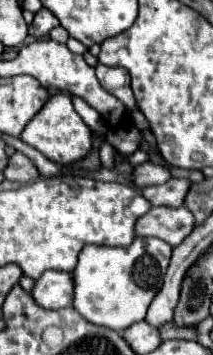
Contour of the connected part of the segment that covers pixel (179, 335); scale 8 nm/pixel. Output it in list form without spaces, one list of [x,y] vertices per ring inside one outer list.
[[[168,323],[160,329],[162,339],[196,339],[196,327],[176,327],[174,323]]]

